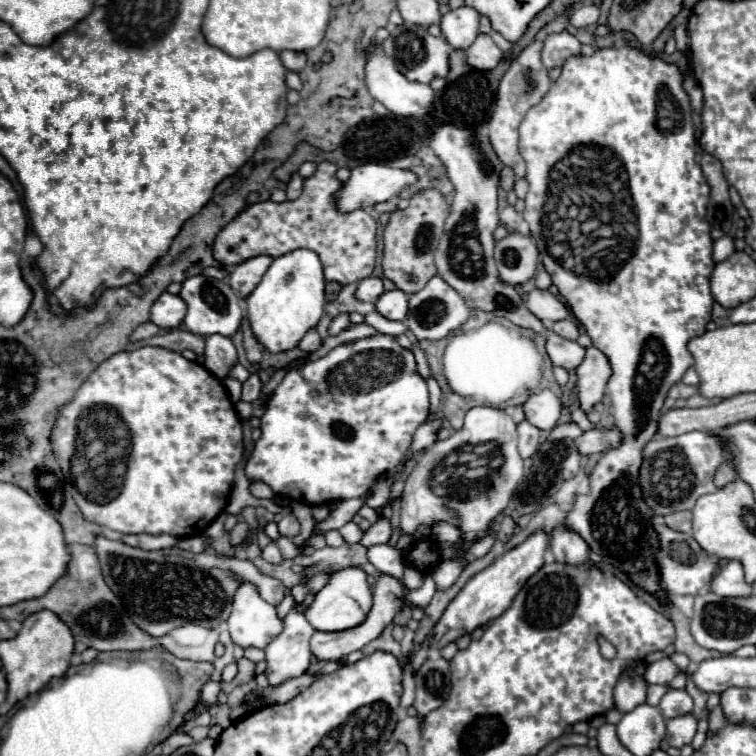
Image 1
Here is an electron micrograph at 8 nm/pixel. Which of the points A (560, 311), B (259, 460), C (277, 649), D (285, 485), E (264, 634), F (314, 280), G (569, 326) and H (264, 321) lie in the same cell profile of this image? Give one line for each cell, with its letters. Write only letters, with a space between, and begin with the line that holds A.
A
B D
C
E
F H
G

